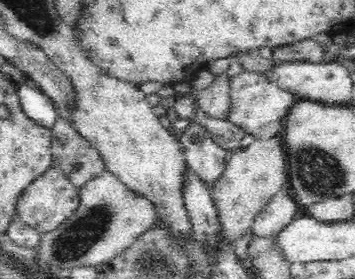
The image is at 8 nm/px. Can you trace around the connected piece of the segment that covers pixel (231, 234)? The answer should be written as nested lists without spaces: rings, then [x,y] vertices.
[[[284,132],[269,139],[255,139],[251,145],[233,151],[226,162],[225,171],[219,177],[215,187],[210,190],[223,222],[225,238],[237,242],[245,231],[252,228],[256,215],[277,193],[285,189],[289,179],[287,175],[287,151],[284,145]]]

